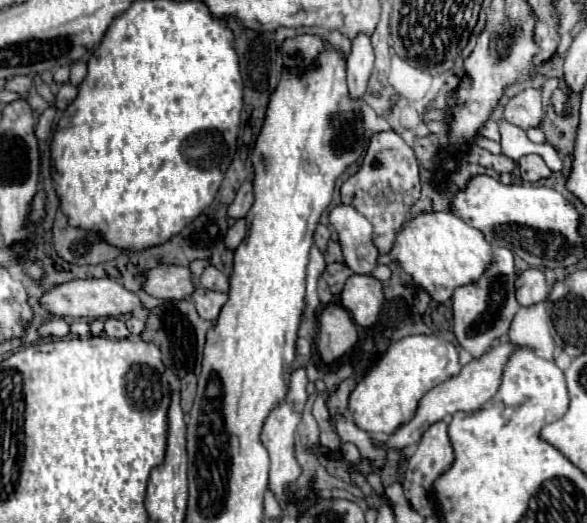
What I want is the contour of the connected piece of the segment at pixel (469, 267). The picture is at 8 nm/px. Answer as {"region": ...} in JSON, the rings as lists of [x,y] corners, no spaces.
{"region":[[[433,212],[419,214],[411,222],[407,222],[395,240],[395,246],[389,254],[379,256],[379,264],[389,264],[397,260],[403,270],[413,278],[413,282],[425,288],[431,298],[437,302],[447,302],[455,288],[469,286],[477,282],[485,270],[493,264],[493,248],[485,240],[483,232],[465,224],[453,212]]]}

